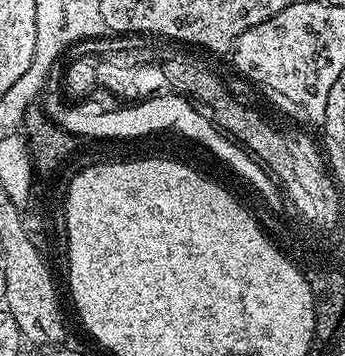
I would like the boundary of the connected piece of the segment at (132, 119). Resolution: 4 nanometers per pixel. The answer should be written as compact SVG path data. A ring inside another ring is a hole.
M62 62L55 63L47 74L43 94L43 110L58 128L79 135L86 135L87 133L91 133L91 136L133 135L135 138L139 136L148 138L153 133L171 129L201 145L229 166L233 172L237 173L257 191L258 195L265 201L265 207L268 210L275 211L279 203L282 204L282 192L267 169L245 147L224 135L210 118L189 99L176 93L169 97L151 98L143 103L119 105L116 106L117 109L103 109L101 104L93 101L94 99L85 99L71 103L75 105L67 105L64 93L65 72L66 66Z

